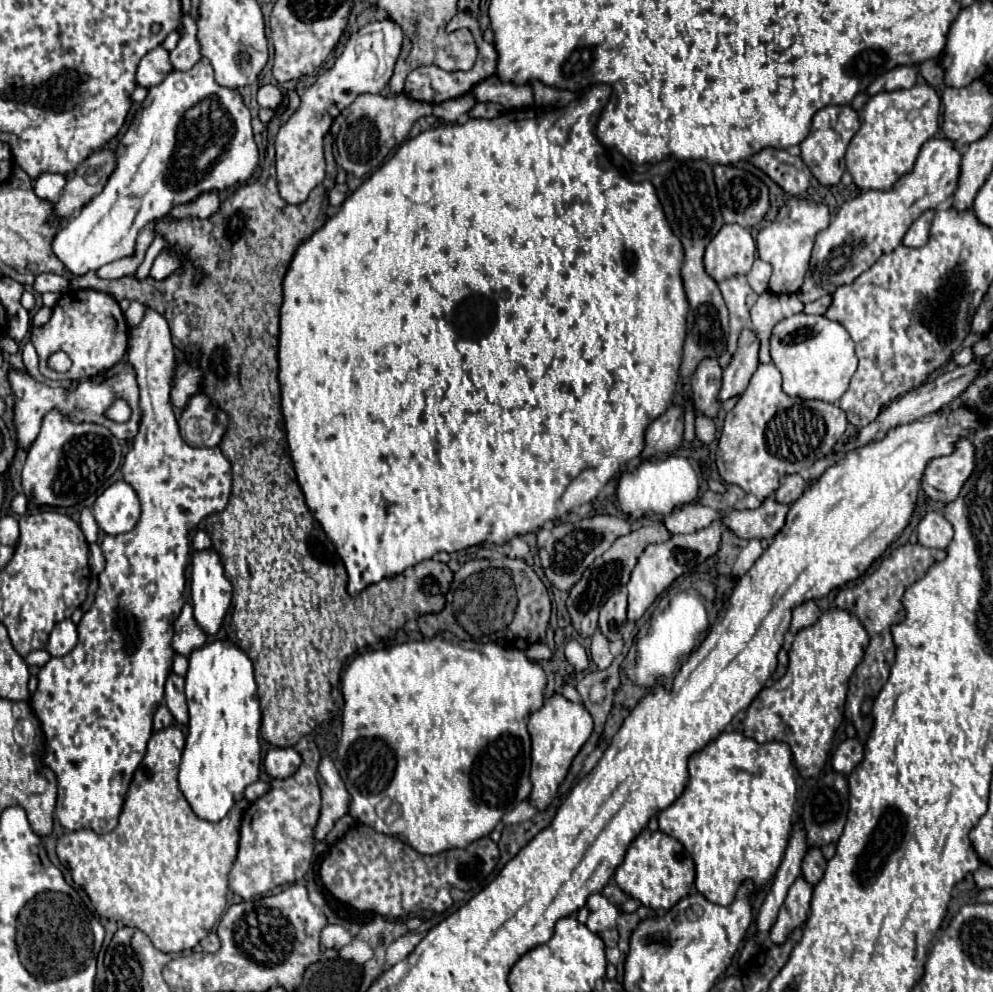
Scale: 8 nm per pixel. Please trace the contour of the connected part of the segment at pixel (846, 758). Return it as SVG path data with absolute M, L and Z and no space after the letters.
M849 738L839 744L831 762L837 772L849 774L861 762L861 756L863 756L863 744L857 738Z

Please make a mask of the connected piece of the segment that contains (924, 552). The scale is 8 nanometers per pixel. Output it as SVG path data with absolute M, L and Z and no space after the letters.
M921 544L899 546L887 558L883 558L879 562L879 566L871 574L867 574L859 584L841 588L835 596L837 608L847 610L853 616L857 616L871 638L869 646L865 650L863 662L853 670L853 674L849 678L849 692L847 692L847 702L845 702L845 716L857 728L857 736L861 742L867 740L869 728L871 728L871 716L861 716L861 704L865 698L877 698L879 690L883 688L885 680L889 678L889 670L895 660L895 644L891 638L891 626L901 622L905 616L905 610L901 606L901 596L909 584L919 580L929 570L931 564L935 564L937 560L943 560L943 558L945 558L943 550L925 548Z

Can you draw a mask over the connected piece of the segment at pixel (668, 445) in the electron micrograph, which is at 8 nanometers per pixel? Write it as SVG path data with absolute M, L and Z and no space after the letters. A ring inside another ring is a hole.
M671 406L663 416L653 420L645 432L645 450L641 458L669 454L679 448L683 440L683 408Z

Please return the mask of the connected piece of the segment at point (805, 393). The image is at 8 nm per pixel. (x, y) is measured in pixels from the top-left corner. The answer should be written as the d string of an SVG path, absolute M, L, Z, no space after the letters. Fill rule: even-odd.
M793 314L775 324L771 332L771 360L783 376L783 390L789 396L803 400L823 400L829 404L839 402L851 376L857 370L857 356L851 336L841 324L825 316Z

